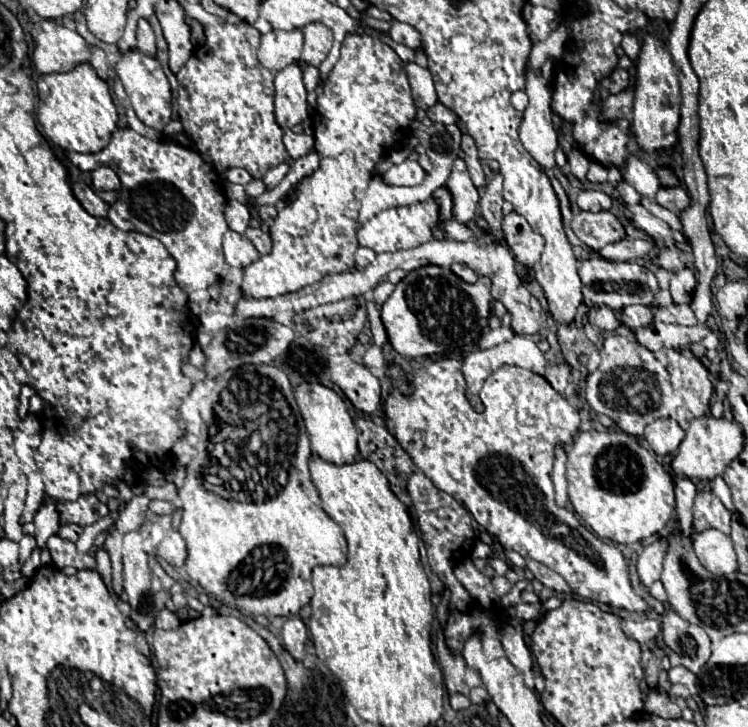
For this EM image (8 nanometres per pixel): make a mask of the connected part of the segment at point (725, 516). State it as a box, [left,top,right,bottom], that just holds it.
[692,490,730,534]

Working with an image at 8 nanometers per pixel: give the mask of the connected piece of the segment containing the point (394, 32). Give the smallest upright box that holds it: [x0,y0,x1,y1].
[388,20,420,50]

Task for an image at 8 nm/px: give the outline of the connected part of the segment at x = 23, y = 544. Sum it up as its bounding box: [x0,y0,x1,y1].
[20,536,36,562]

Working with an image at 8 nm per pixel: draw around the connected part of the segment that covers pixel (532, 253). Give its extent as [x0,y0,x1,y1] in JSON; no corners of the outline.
[502,212,544,268]

